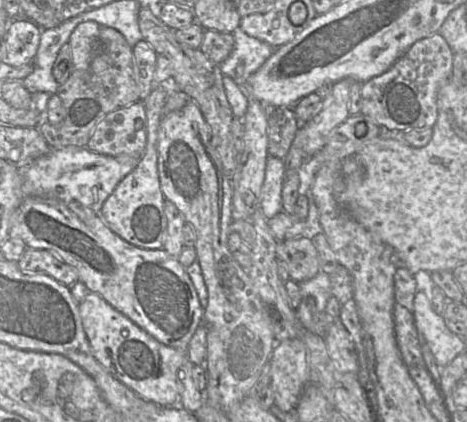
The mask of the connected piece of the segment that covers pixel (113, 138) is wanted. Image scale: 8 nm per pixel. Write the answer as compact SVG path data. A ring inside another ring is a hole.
M138 101L106 114L93 129L86 147L105 156L141 158L147 142L143 102Z

